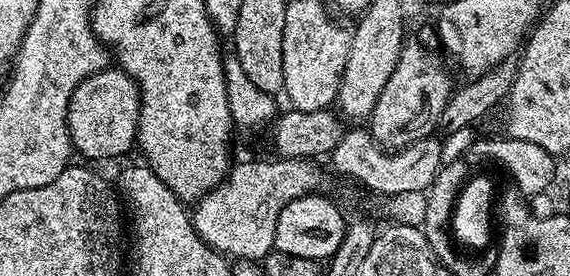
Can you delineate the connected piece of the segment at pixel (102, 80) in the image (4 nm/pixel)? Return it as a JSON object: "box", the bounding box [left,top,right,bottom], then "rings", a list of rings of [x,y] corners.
{"box":[68,66,142,159],"rings":[[[107,66],[105,71],[97,71],[88,76],[80,85],[76,85],[76,93],[72,93],[68,109],[70,125],[70,142],[73,150],[78,151],[86,159],[118,159],[126,155],[135,146],[138,138],[138,118],[141,115],[142,94],[138,91],[138,83],[126,71],[117,66]]]}

